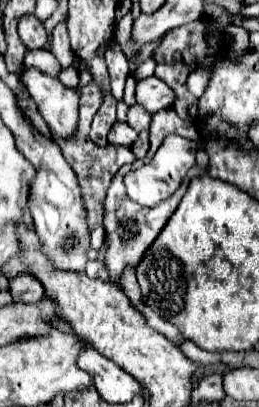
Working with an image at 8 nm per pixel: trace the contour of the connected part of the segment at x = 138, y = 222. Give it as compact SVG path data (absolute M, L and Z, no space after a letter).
M115 178L115 182L109 186L107 198L105 198L105 218L103 218L103 226L105 226L105 246L107 246L105 266L107 266L109 276L111 276L111 282L113 282L115 286L121 288L119 280L121 280L121 274L123 274L125 266L137 268L137 264L141 262L141 258L145 256L145 252L151 248L151 244L153 244L155 238L159 236L159 232L165 228L167 220L169 220L171 214L175 212L177 200L179 200L179 198L169 198L169 200L161 202L161 204L155 206L155 208L141 208L139 204L133 204L133 202L127 198L125 184L123 184L123 182L119 184L119 178Z

